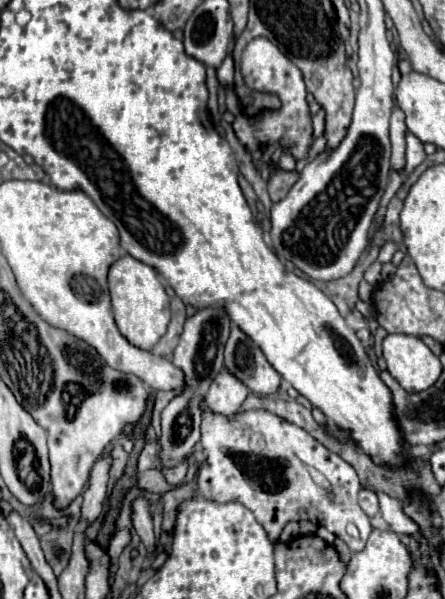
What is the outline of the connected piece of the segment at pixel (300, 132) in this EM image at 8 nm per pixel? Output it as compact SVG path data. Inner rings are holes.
M254 38L244 48L240 66L242 66L242 78L244 78L246 86L256 92L276 94L282 102L282 108L280 110L264 110L256 118L248 118L243 114L237 116L234 121L234 132L236 132L238 140L250 150L260 150L266 144L280 142L282 146L288 146L288 152L296 160L306 158L306 152L312 144L312 122L308 116L302 72L268 38Z

